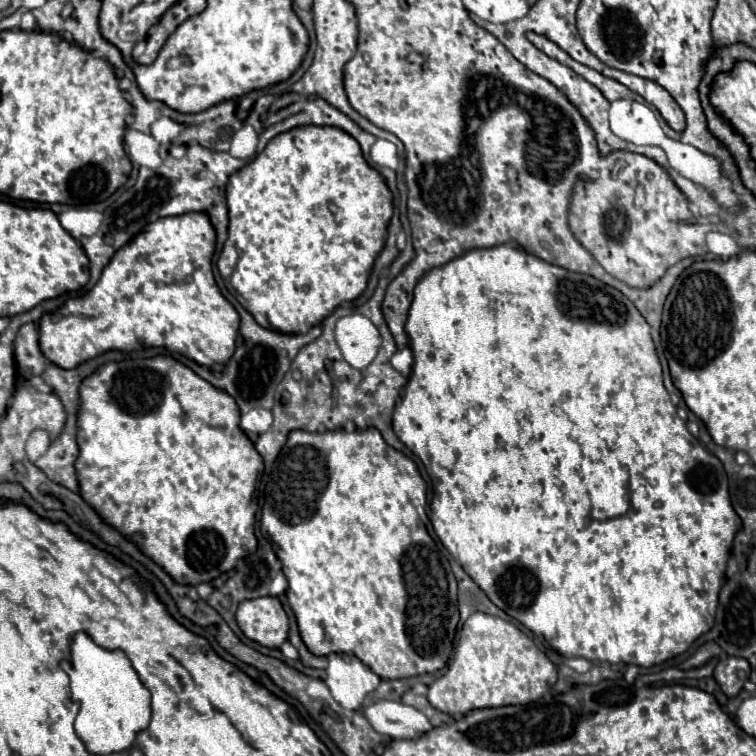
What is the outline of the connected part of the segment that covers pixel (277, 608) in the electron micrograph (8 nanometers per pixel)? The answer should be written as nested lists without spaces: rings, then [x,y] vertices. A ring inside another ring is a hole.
[[[276,597],[242,601],[236,623],[248,639],[264,647],[280,647],[288,639],[288,615]]]

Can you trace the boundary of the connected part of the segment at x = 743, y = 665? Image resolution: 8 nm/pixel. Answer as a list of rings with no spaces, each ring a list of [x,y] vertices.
[[[726,657],[714,669],[714,679],[728,697],[736,697],[750,677],[750,663],[742,657]]]

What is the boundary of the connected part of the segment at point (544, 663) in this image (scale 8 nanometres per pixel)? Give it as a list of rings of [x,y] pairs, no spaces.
[[[474,613],[460,631],[448,671],[428,685],[428,701],[444,713],[468,713],[482,707],[528,705],[556,683],[556,667],[512,621]]]

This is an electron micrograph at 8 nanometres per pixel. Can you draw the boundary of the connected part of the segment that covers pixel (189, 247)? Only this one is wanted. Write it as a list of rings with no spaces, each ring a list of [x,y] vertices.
[[[184,213],[180,217],[162,217],[136,235],[128,245],[120,247],[104,267],[98,283],[84,295],[70,297],[66,303],[40,317],[40,351],[50,363],[62,369],[102,355],[104,351],[136,351],[142,347],[166,347],[204,367],[226,363],[238,337],[240,317],[236,309],[220,293],[212,275],[212,255],[216,249],[216,229],[204,213]]]

